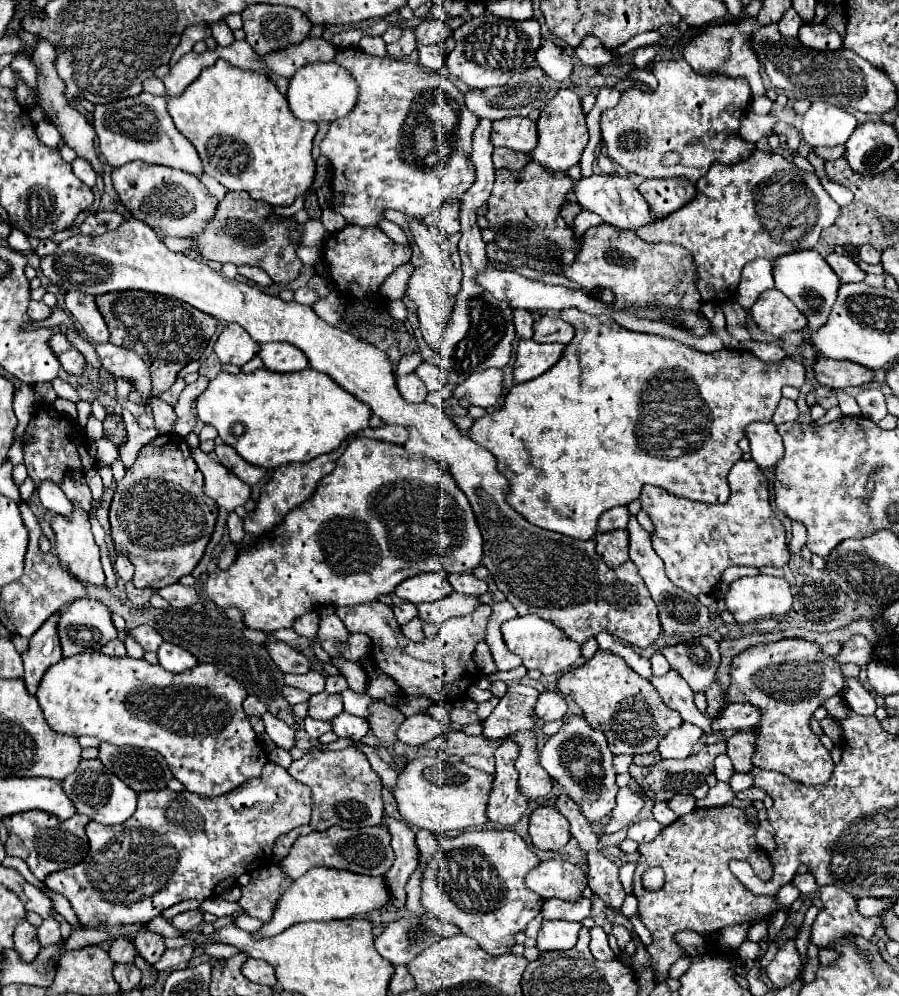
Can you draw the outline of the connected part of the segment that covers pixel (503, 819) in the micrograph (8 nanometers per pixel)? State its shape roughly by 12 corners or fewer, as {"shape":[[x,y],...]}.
{"shape":[[506,740],[496,752],[488,820],[520,822],[528,800],[516,788],[518,746]]}

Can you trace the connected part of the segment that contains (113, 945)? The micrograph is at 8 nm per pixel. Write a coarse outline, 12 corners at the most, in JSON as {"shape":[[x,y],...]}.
{"shape":[[130,938],[110,942],[114,962],[134,962],[136,948]]}

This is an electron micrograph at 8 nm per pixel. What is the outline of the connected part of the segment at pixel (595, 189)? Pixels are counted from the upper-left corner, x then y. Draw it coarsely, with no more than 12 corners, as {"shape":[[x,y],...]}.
{"shape":[[592,174],[574,184],[584,210],[638,230],[650,208],[628,178]]}

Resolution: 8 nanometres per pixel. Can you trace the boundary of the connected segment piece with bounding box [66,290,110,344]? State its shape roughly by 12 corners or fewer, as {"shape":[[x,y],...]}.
{"shape":[[66,294],[66,308],[92,342],[108,342],[108,326],[92,294]]}

